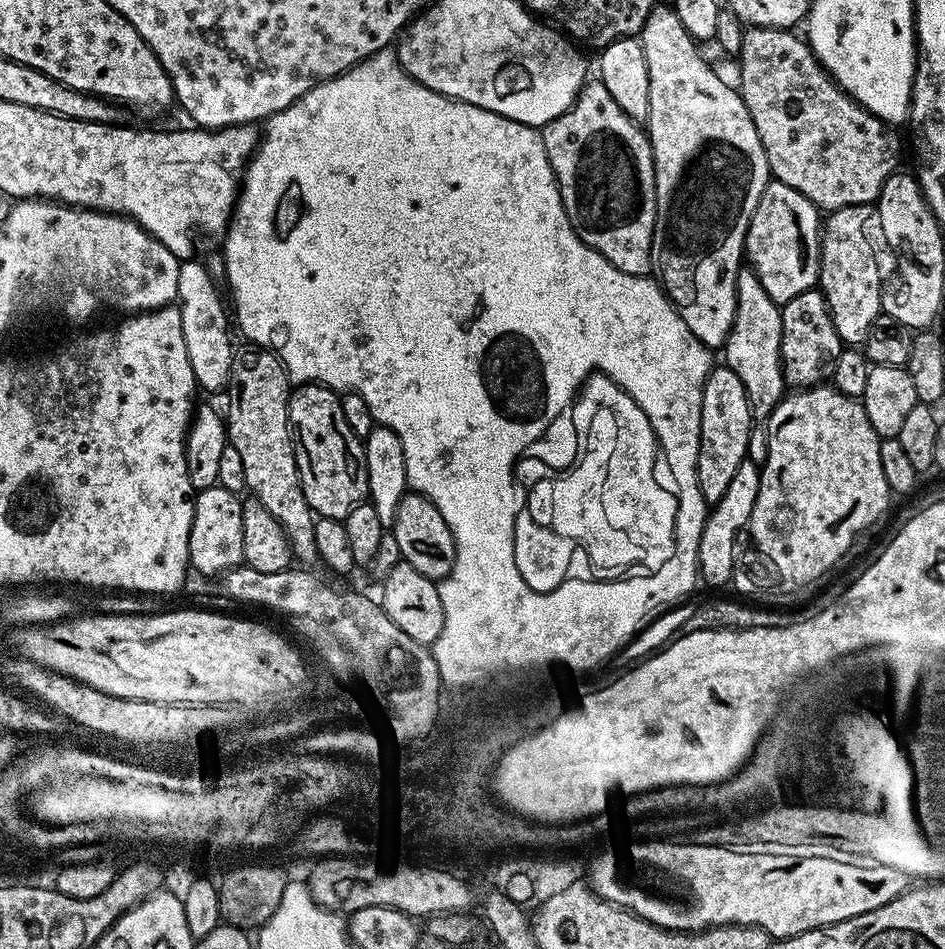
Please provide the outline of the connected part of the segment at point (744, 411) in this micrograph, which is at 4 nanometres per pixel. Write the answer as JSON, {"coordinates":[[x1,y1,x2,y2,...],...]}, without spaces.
{"coordinates":[[727,366,713,367,709,372,706,382,702,386,702,418,700,419,700,445,698,446,698,458,696,459,696,477,698,478,698,490,702,494,705,505,717,504,726,494,726,490,733,480,734,474,738,474,738,466,742,466,748,454,748,439,752,433,754,421,752,411,746,398,746,386]]}

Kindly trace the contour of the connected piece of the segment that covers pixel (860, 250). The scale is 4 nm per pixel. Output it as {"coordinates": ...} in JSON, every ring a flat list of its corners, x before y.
{"coordinates":[[852,205,836,211,829,211,822,224,820,238,820,279,819,291,824,294,824,301,832,313,834,330,838,330,841,341,848,346,860,346,867,341,876,319,882,315,880,308,880,264,876,261,876,252,872,249,872,240,868,237,868,219,873,219,874,212,869,205]]}

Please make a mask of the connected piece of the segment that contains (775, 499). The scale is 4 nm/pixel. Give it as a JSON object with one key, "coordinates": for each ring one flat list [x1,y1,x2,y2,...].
{"coordinates":[[817,386,793,391,785,395,779,406,772,411,772,416,766,422,768,433,768,453,760,468,760,485,758,486,758,498,754,502,752,517,748,520,747,531,752,532,752,548,743,549,739,557,736,570,732,573,731,587,745,592,748,596,788,596,815,580,820,580,848,551,856,540,859,532,864,532,884,511,888,508,890,493,886,474,882,474,882,454,880,453,881,437,877,436,874,426,870,426,870,418,866,418,866,410,860,400,849,396,843,396,837,388,831,386]]}

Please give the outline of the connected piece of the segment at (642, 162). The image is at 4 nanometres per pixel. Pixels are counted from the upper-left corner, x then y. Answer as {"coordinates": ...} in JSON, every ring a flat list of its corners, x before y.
{"coordinates":[[592,78,562,115,544,125,542,135,564,209,578,238,618,270,648,276,652,272,656,187,647,131,614,102,599,78]]}

